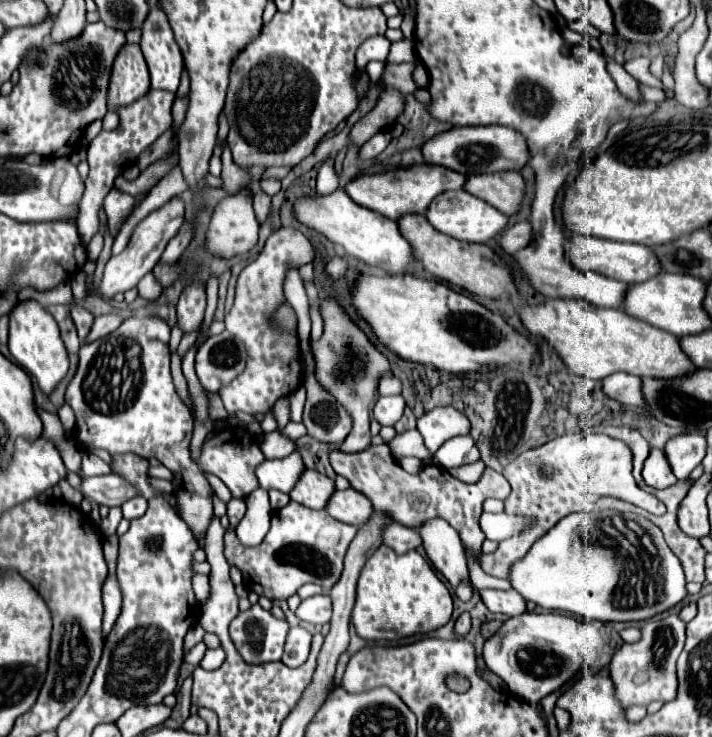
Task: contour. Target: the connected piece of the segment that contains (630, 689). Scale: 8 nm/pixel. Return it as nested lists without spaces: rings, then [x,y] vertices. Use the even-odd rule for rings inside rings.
[[[671,614],[657,624],[641,626],[641,640],[633,644],[623,644],[611,658],[611,678],[615,682],[617,698],[623,708],[635,704],[651,704],[655,700],[671,702],[677,696],[677,672],[675,664],[685,644],[685,622]]]

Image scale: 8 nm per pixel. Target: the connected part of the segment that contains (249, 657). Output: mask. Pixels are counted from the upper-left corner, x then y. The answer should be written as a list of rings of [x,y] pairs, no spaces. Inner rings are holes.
[[[259,604],[239,612],[231,622],[231,640],[247,664],[281,660],[287,632],[287,620],[273,618]]]

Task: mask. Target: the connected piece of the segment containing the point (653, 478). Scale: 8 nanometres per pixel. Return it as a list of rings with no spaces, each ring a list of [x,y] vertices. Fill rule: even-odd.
[[[653,448],[643,464],[643,472],[641,472],[643,480],[647,486],[651,488],[669,488],[671,484],[677,482],[675,474],[671,472],[671,466],[663,454],[663,450]]]

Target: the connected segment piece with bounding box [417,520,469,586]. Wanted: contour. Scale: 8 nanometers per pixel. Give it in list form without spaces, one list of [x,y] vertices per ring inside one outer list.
[[[427,520],[417,532],[423,538],[423,548],[429,560],[453,586],[469,578],[463,542],[451,524],[445,520]]]

